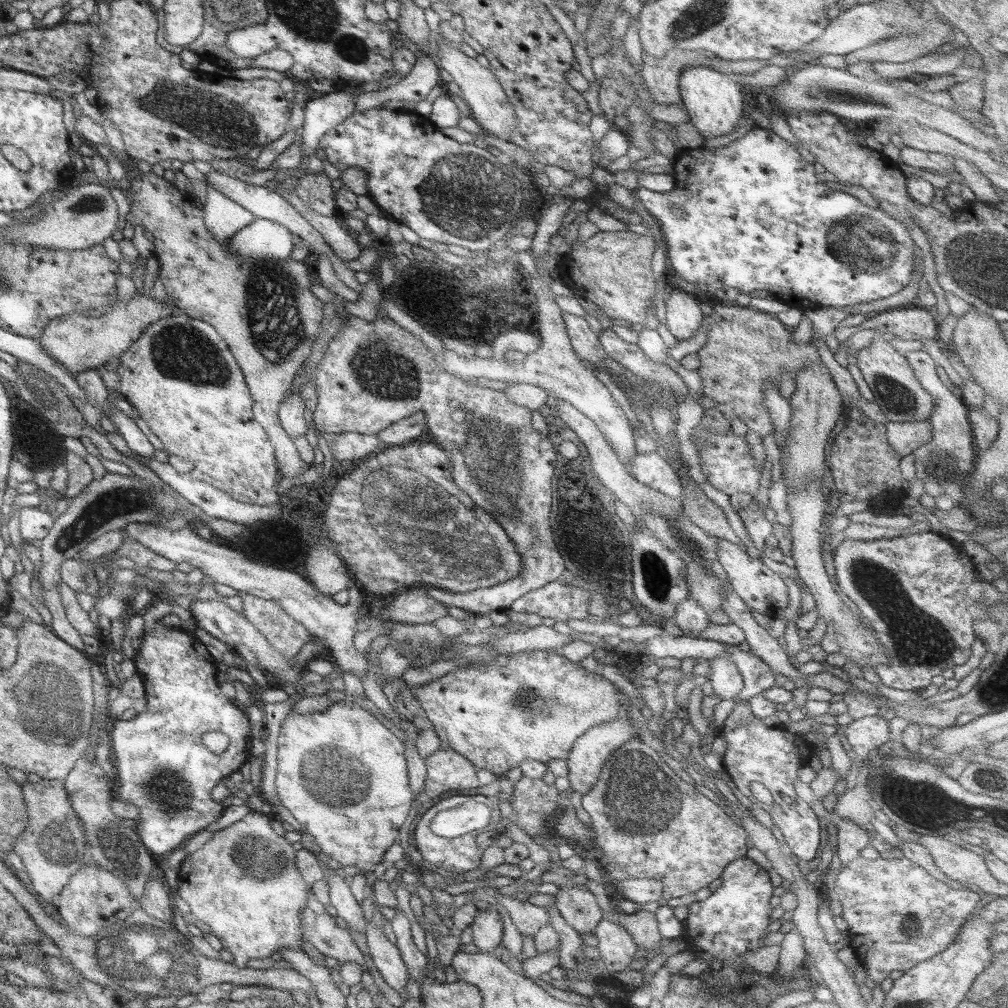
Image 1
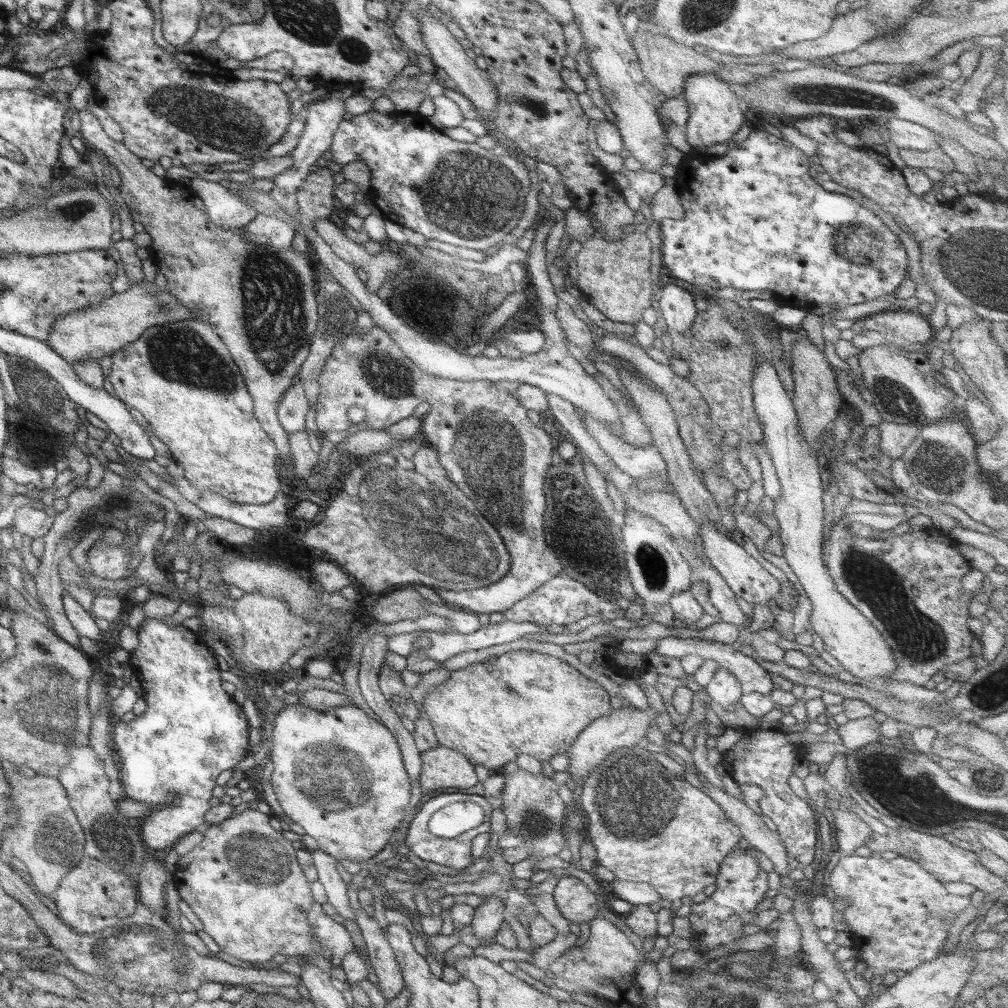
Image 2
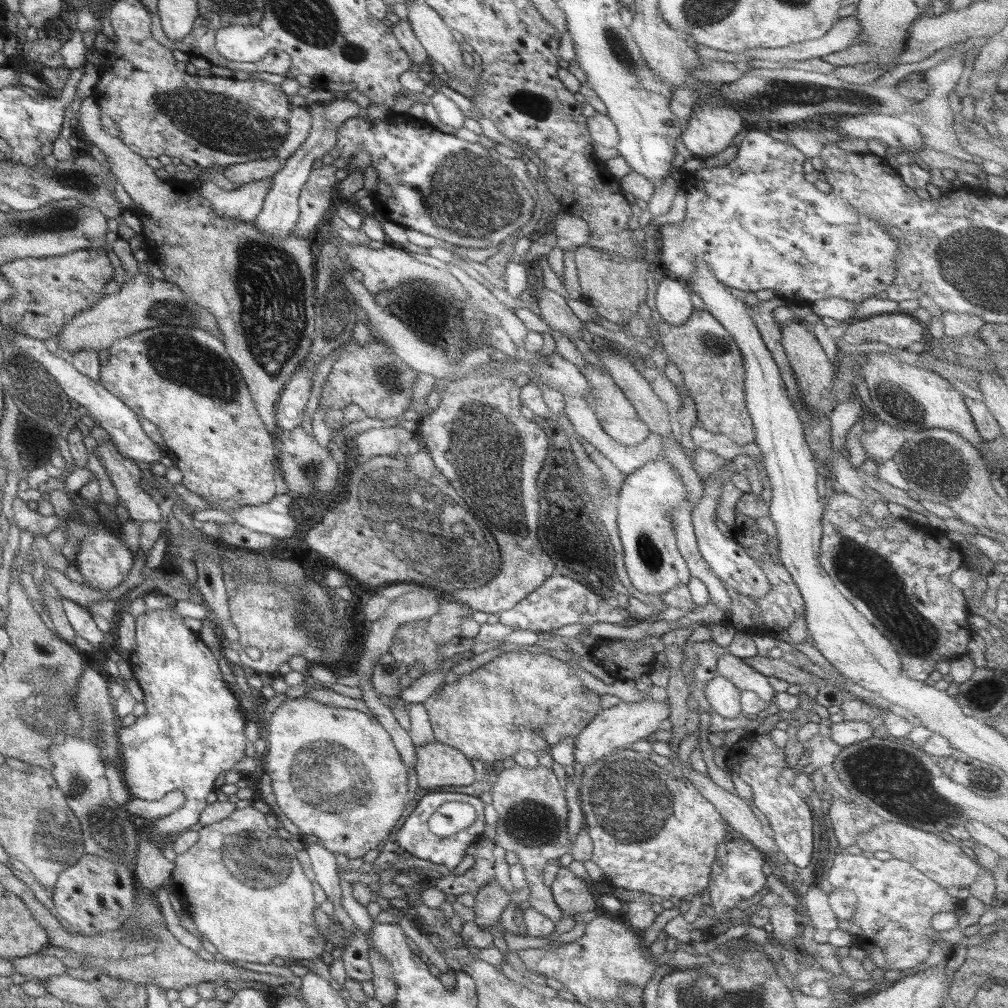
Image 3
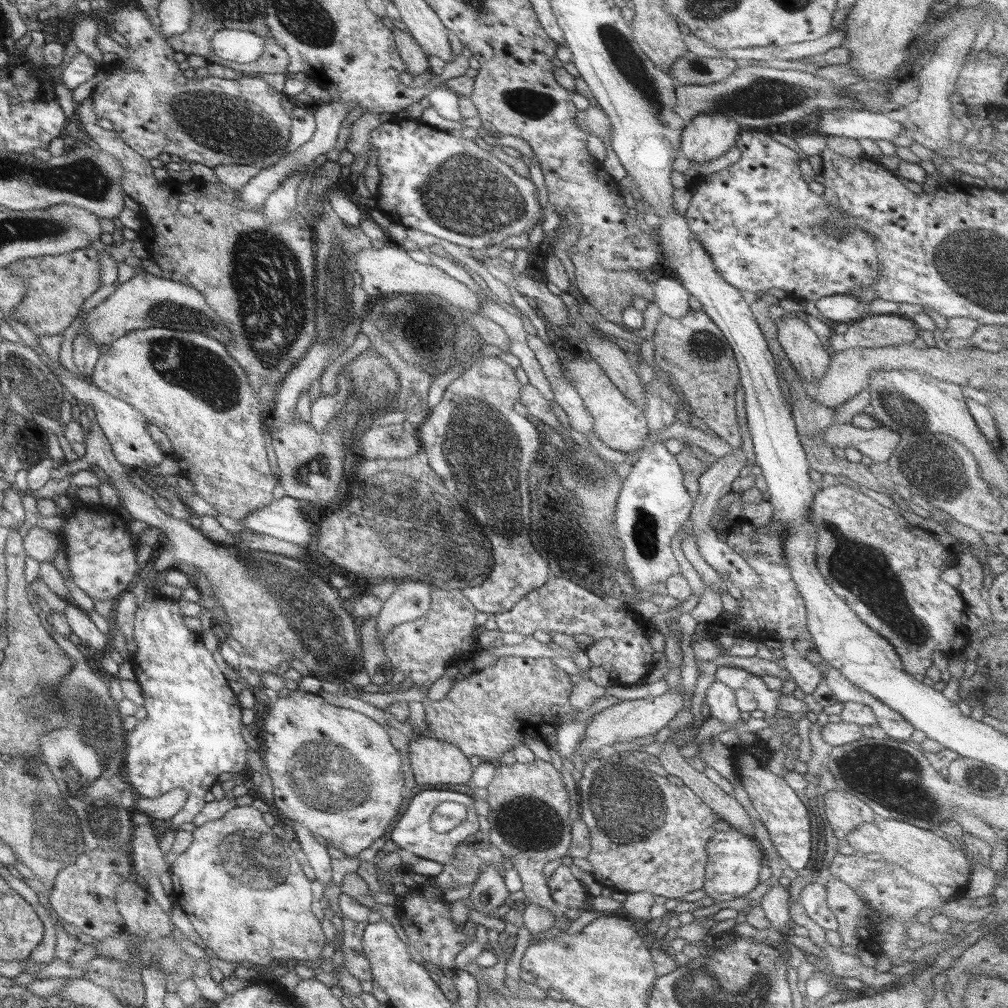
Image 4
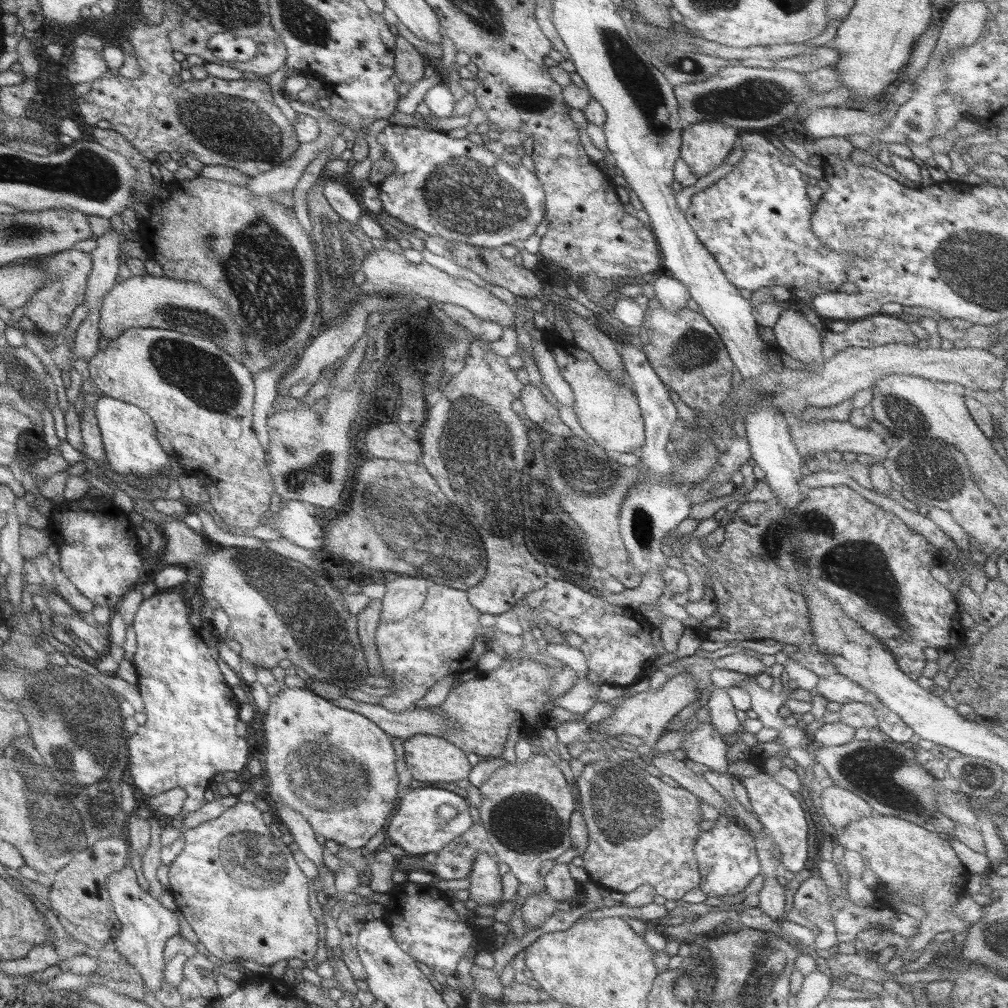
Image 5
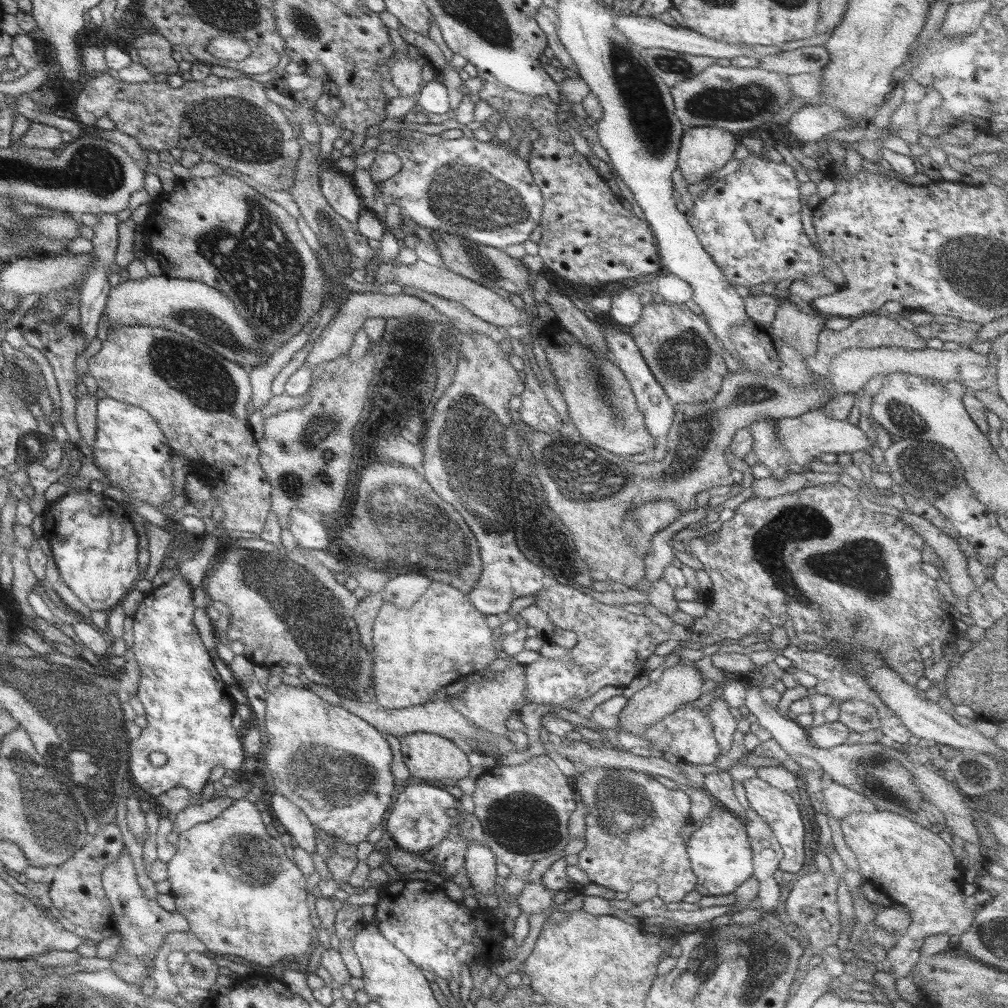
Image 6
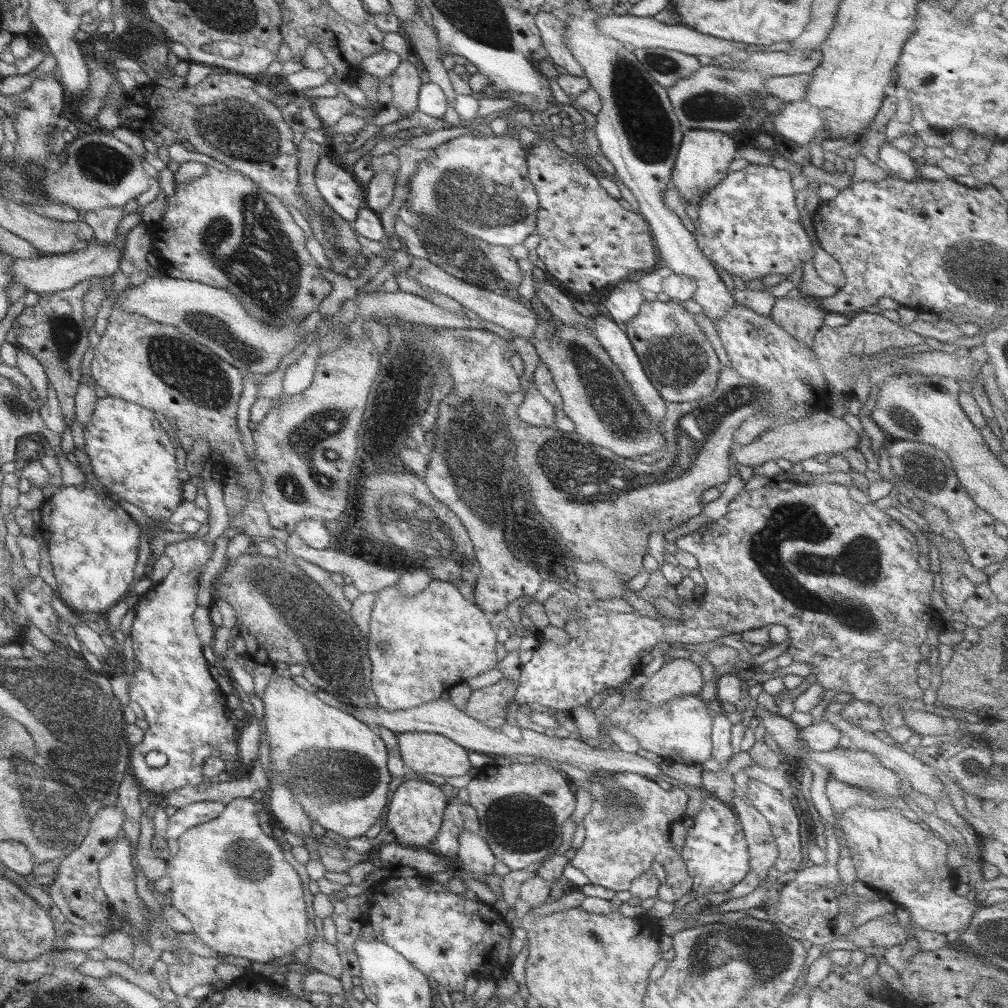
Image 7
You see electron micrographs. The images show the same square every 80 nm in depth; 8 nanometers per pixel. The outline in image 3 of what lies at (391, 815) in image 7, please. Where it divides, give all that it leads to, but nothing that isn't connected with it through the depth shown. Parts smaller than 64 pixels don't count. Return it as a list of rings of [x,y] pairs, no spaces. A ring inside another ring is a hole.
[[[427,793],[419,801],[417,805],[413,807],[413,811],[409,813],[409,816],[403,820],[403,825],[399,827],[398,831],[395,833],[394,843],[399,846],[399,852],[407,852],[410,855],[415,856],[415,858],[421,858],[421,860],[429,860],[433,864],[443,864],[446,868],[451,871],[461,860],[463,856],[466,856],[466,848],[472,844],[472,841],[479,835],[482,836],[483,826],[485,826],[485,821],[483,819],[483,802],[480,801],[478,797],[466,797],[465,794],[452,794],[448,796],[445,793]],[[447,799],[451,799],[453,802],[463,802],[473,806],[475,810],[475,820],[471,826],[452,834],[451,836],[445,838],[439,838],[438,836],[433,836],[428,831],[427,819],[443,802]]]

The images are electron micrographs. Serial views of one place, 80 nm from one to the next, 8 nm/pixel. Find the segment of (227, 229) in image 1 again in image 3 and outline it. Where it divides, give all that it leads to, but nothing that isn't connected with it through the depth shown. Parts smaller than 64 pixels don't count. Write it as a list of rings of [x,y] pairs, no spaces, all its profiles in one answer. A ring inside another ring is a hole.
[[[261,179],[239,186],[235,190],[223,190],[211,182],[194,182],[201,199],[213,207],[213,215],[221,219],[252,222],[260,212],[262,202],[269,190],[269,179]]]

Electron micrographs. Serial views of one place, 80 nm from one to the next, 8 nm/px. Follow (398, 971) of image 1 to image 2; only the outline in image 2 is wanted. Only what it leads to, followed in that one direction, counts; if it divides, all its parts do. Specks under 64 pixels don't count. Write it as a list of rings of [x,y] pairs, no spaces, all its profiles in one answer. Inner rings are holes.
[[[351,883],[346,884],[349,906],[356,914],[355,923],[360,928],[361,936],[365,940],[365,950],[369,956],[369,963],[375,971],[382,996],[388,1000],[394,998],[404,986],[401,971],[393,958],[390,944],[382,935],[379,924],[370,916],[367,916],[358,905],[356,888]]]

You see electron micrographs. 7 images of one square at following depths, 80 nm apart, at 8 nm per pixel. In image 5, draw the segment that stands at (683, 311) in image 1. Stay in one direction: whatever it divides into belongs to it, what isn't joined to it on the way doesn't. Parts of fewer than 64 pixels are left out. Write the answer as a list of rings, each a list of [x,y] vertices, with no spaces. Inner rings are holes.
[[[660,273],[660,276],[650,285],[655,300],[665,311],[675,313],[686,307],[686,302],[690,298],[686,288],[666,273]]]

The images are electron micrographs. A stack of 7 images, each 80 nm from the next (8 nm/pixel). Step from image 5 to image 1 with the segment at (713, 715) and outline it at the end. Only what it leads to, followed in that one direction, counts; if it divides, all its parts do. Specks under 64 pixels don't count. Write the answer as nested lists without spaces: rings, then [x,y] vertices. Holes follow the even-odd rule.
[[[721,654],[708,662],[710,667],[709,678],[713,695],[721,701],[733,700],[737,692],[742,691],[742,678],[735,670],[729,656]]]

